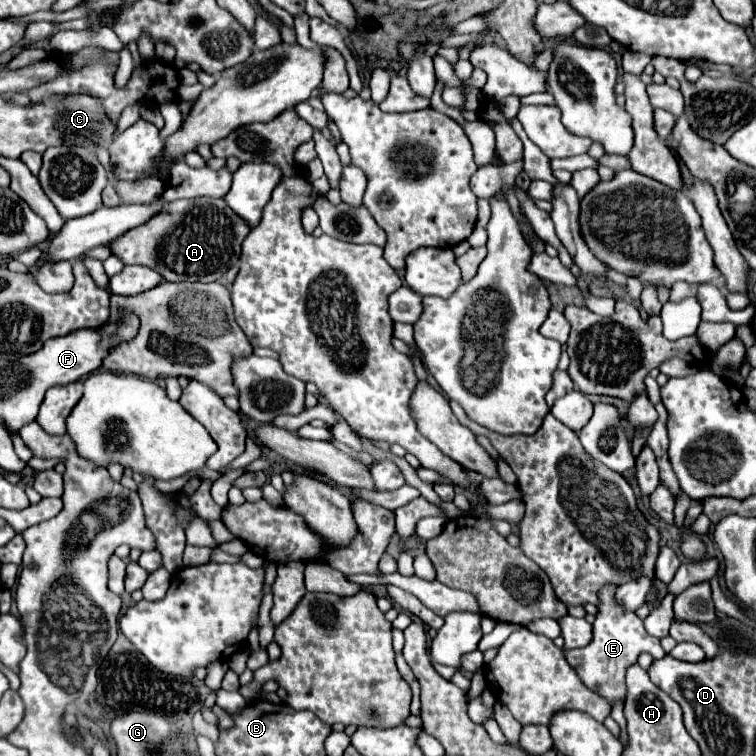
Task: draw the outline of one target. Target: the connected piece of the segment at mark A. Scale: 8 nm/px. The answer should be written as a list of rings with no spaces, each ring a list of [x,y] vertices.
[[[191,198],[163,202],[161,212],[145,224],[131,228],[117,240],[107,244],[113,256],[123,264],[139,264],[153,268],[165,280],[221,280],[223,274],[239,260],[241,244],[249,234],[249,226],[237,218],[219,198]]]

